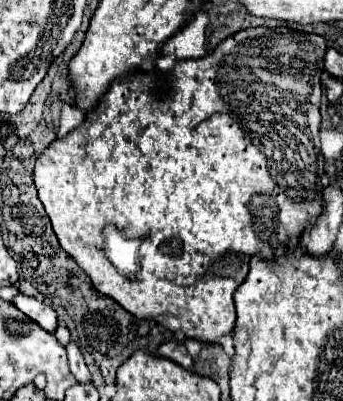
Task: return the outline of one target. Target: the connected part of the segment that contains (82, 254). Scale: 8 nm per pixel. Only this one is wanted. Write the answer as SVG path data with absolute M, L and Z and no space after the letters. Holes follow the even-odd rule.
M254 27L244 29L228 39L224 39L212 53L200 59L176 61L174 69L168 73L162 71L134 71L128 73L108 87L108 91L100 97L98 105L88 111L80 127L72 129L66 137L56 139L48 145L48 149L36 159L34 167L34 183L38 187L38 197L52 221L54 233L66 253L90 275L92 285L102 295L112 297L120 303L128 313L138 319L154 319L170 331L182 331L186 337L198 341L214 341L232 333L236 323L236 311L232 295L236 287L246 279L250 257L262 253L264 257L272 257L276 251L284 251L288 243L300 239L310 219L316 219L318 211L322 211L322 181L320 175L324 171L324 157L320 153L320 75L324 71L324 55L326 55L326 39L320 35L310 35L302 31L294 31L288 27ZM106 225L116 225L128 237L144 237L142 243L142 267L134 275L134 281L124 275L116 275L116 267L104 257L102 251L102 229Z

